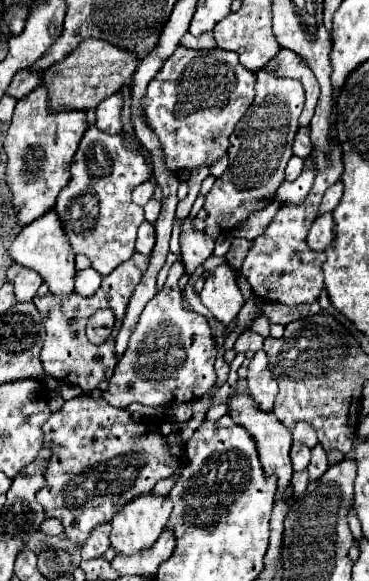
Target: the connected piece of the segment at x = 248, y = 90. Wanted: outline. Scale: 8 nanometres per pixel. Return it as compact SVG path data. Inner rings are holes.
M178 46L150 80L142 96L146 124L156 134L166 168L174 174L194 172L204 164L214 164L228 150L228 138L254 98L256 74L238 62L236 52L222 48L190 50Z

